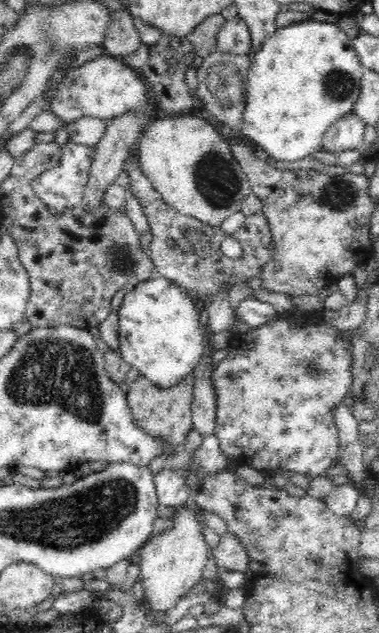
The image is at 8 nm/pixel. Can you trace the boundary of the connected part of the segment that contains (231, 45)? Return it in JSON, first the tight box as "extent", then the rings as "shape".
{"extent":[218,17,253,55],"shape":[[[240,17],[226,20],[218,34],[218,49],[233,54],[251,55],[253,37],[249,25]]]}

